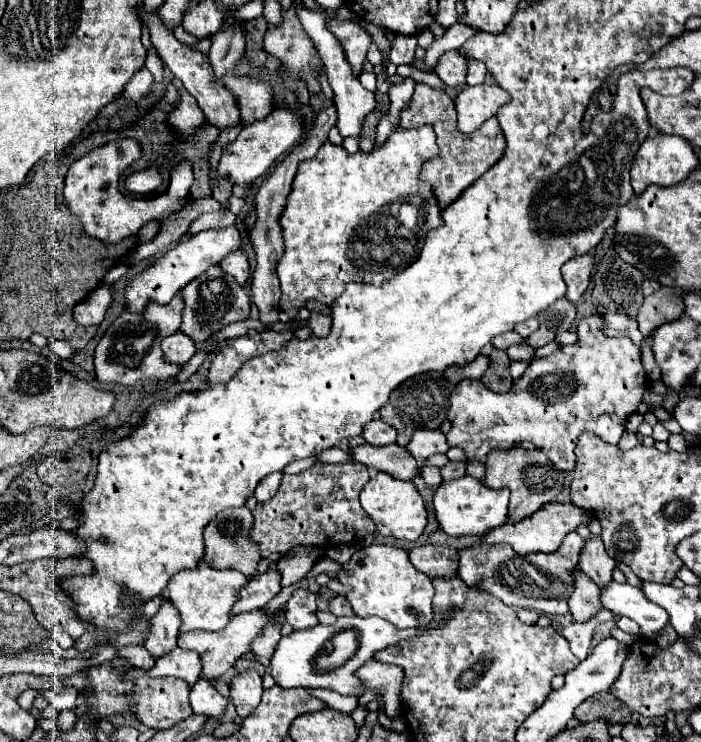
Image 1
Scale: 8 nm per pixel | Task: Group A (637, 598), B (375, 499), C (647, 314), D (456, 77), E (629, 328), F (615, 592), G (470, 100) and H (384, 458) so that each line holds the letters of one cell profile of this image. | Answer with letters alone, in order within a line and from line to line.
A F
B
C
D
E
G
H

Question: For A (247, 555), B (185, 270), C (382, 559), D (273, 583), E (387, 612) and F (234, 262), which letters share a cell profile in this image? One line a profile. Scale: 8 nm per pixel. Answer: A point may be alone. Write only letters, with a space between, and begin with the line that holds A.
A
B
C E
D
F

